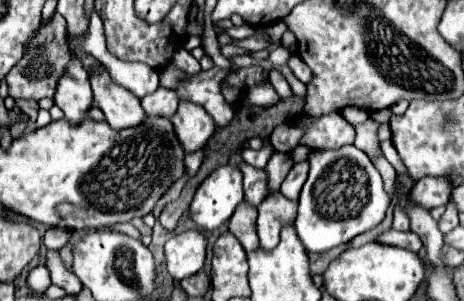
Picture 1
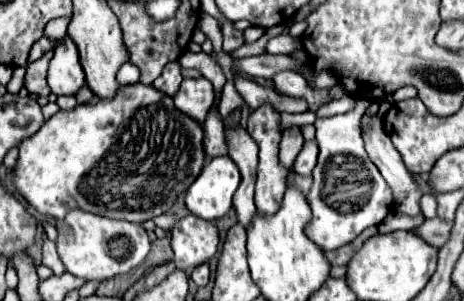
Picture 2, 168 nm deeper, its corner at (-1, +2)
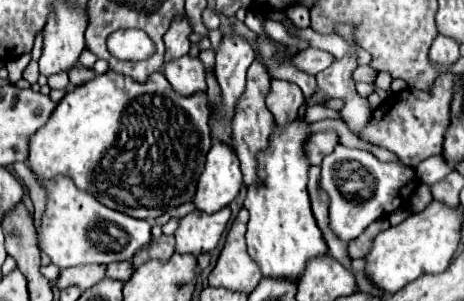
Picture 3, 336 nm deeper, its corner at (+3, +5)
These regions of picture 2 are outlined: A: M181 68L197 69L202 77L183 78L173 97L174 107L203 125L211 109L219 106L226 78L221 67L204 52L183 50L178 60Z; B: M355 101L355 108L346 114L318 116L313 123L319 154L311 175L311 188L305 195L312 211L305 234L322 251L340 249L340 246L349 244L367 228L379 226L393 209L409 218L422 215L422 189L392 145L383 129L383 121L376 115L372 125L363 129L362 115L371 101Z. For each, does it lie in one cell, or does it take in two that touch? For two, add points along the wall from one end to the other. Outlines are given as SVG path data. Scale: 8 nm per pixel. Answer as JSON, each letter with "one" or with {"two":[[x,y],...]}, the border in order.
{"A":{"two":[[202,77],[205,77],[212,85],[214,93],[212,105],[214,107]]},"B":{"two":[[362,128],[360,133],[365,152],[390,189],[393,208]]}}

